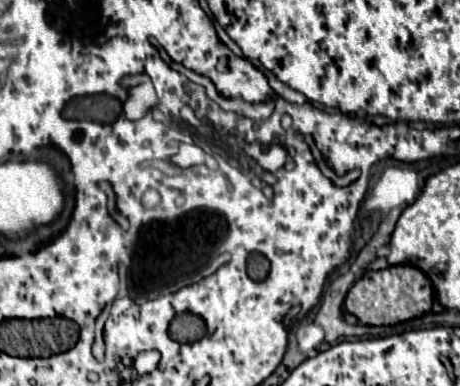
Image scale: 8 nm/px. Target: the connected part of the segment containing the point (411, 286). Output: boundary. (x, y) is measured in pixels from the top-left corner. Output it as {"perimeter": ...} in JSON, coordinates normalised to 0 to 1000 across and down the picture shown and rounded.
{"perimeter":[[[846,689],[837,699],[802,699],[767,736],[750,772],[750,798],[802,845],[850,845],[893,824],[911,824],[937,803],[946,751],[928,710],[902,689]]]}

